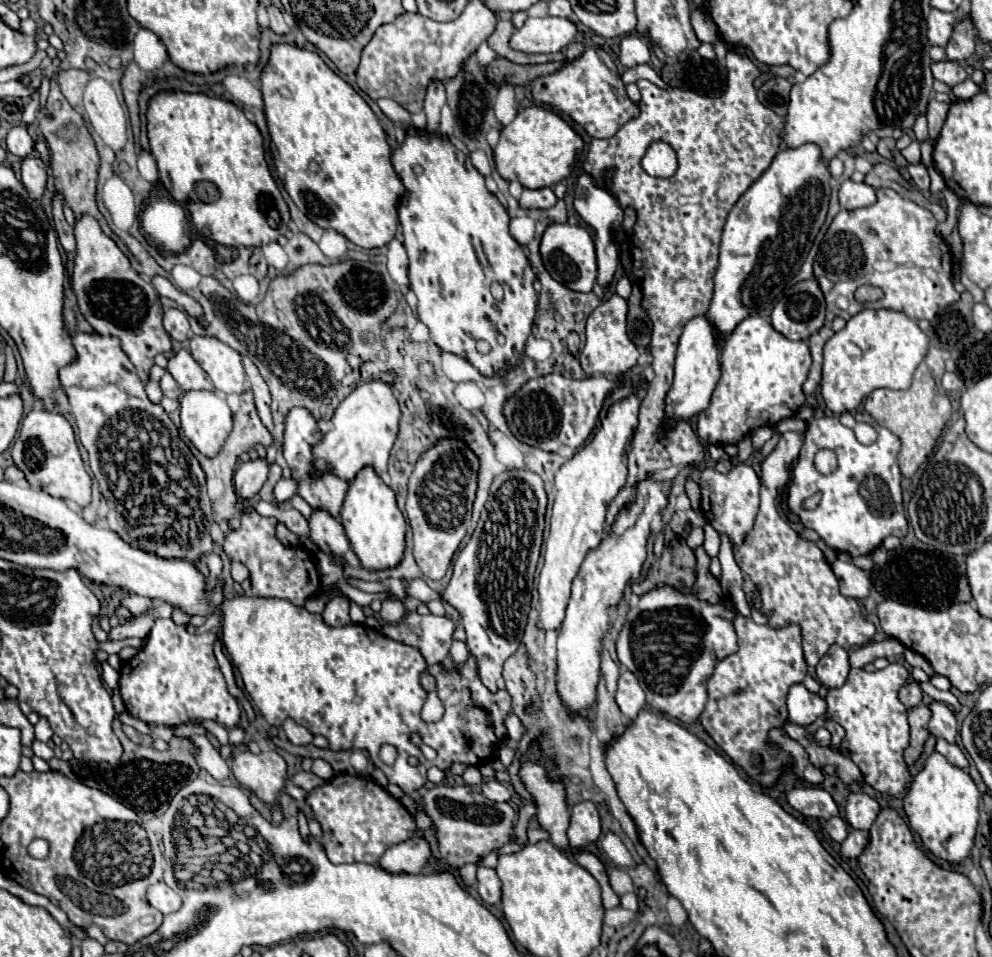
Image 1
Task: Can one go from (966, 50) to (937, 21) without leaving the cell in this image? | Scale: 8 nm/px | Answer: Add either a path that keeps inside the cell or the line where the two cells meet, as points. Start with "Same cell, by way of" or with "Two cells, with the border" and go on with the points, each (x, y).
Two cells, with the border (946, 49), (946, 46), (949, 44), (950, 38), (952, 37), (953, 29), (955, 28), (957, 21)

